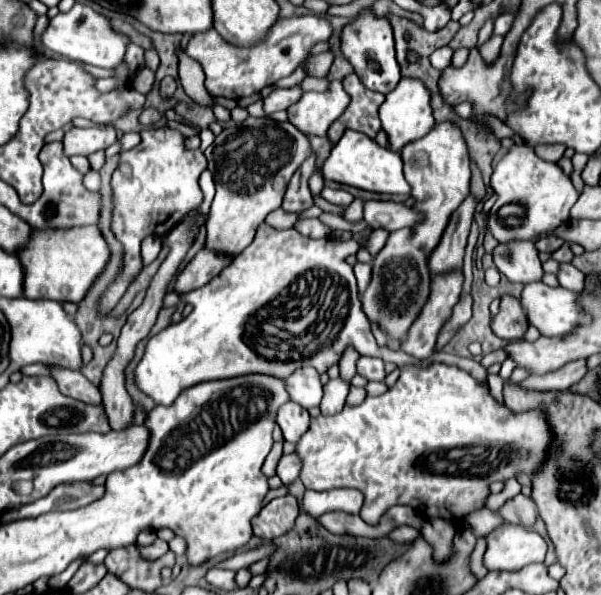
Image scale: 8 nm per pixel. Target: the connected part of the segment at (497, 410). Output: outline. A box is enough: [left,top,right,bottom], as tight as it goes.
[296,363,554,529]

